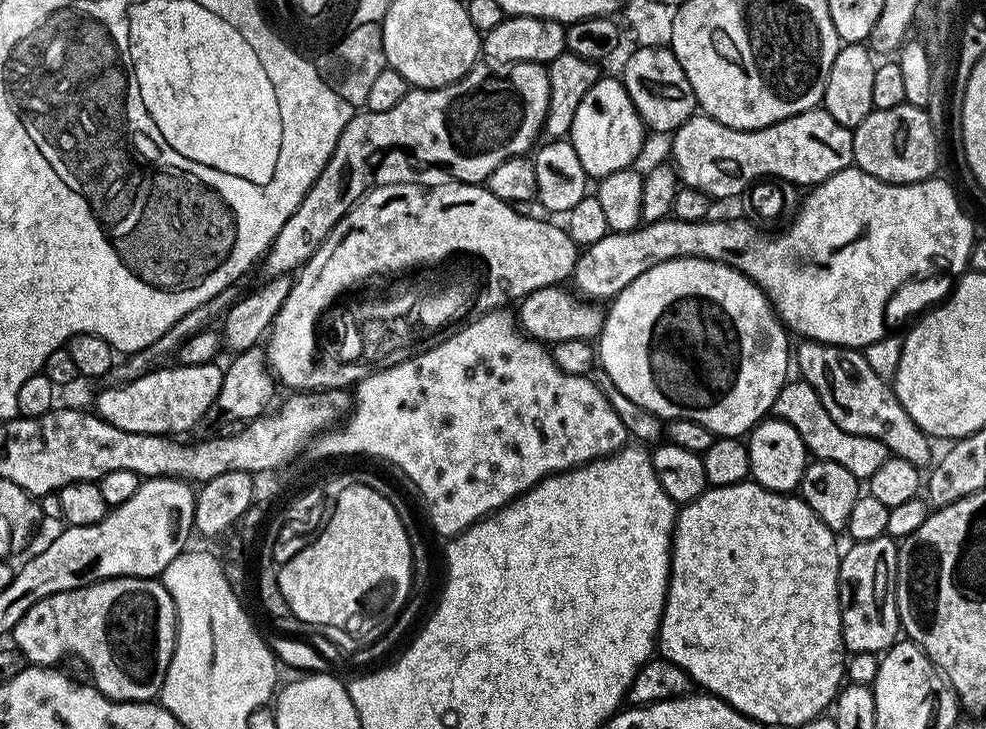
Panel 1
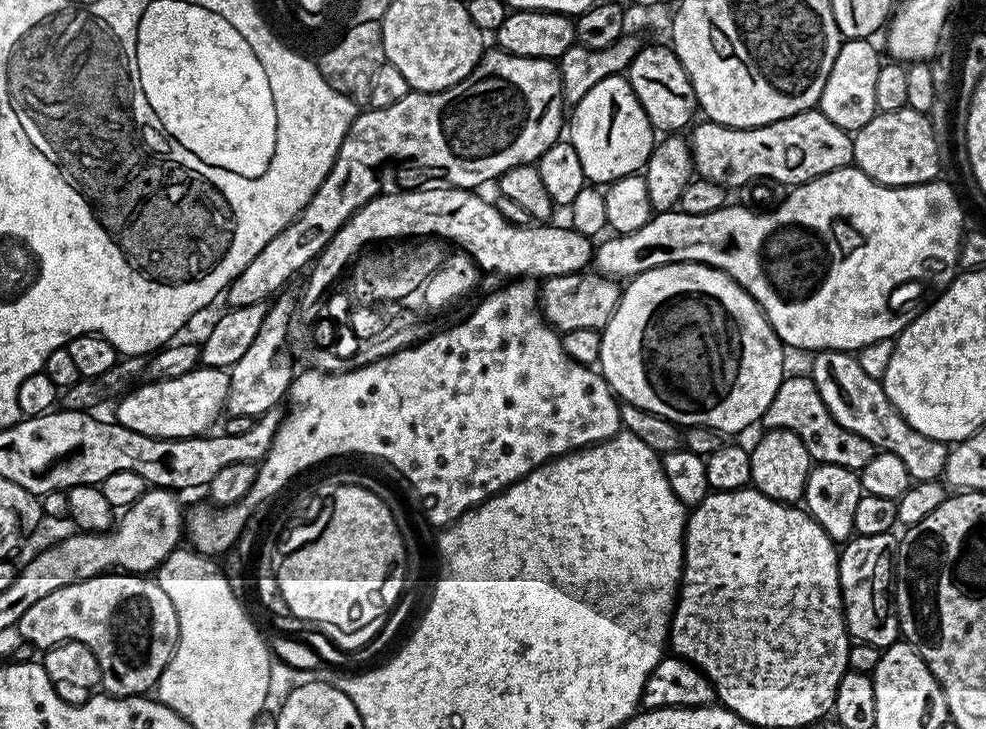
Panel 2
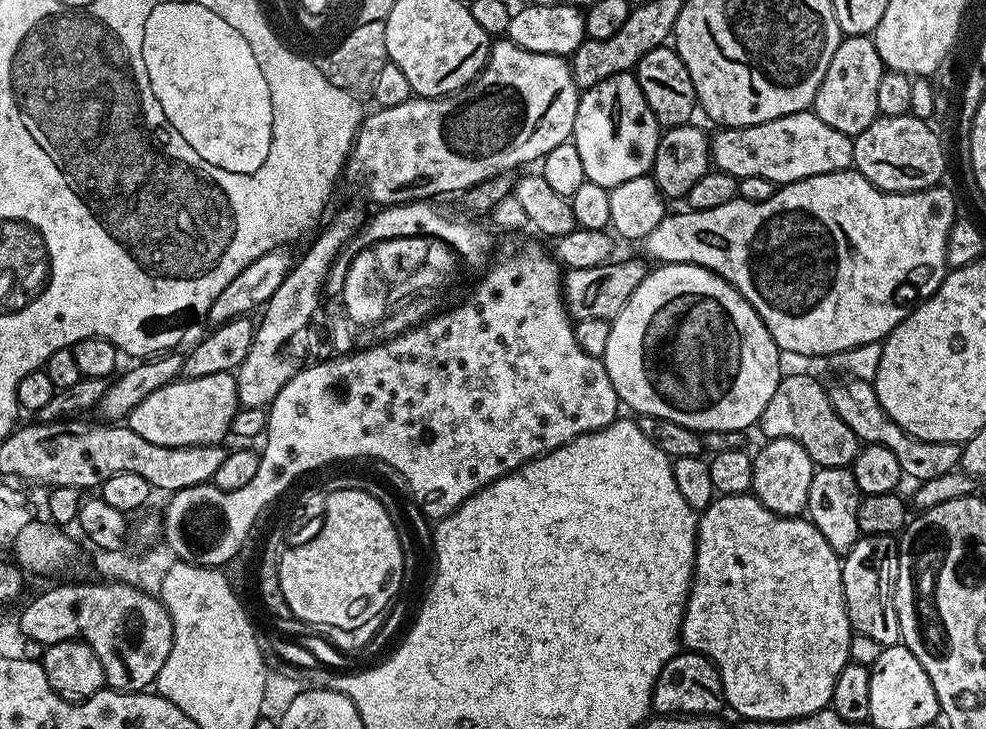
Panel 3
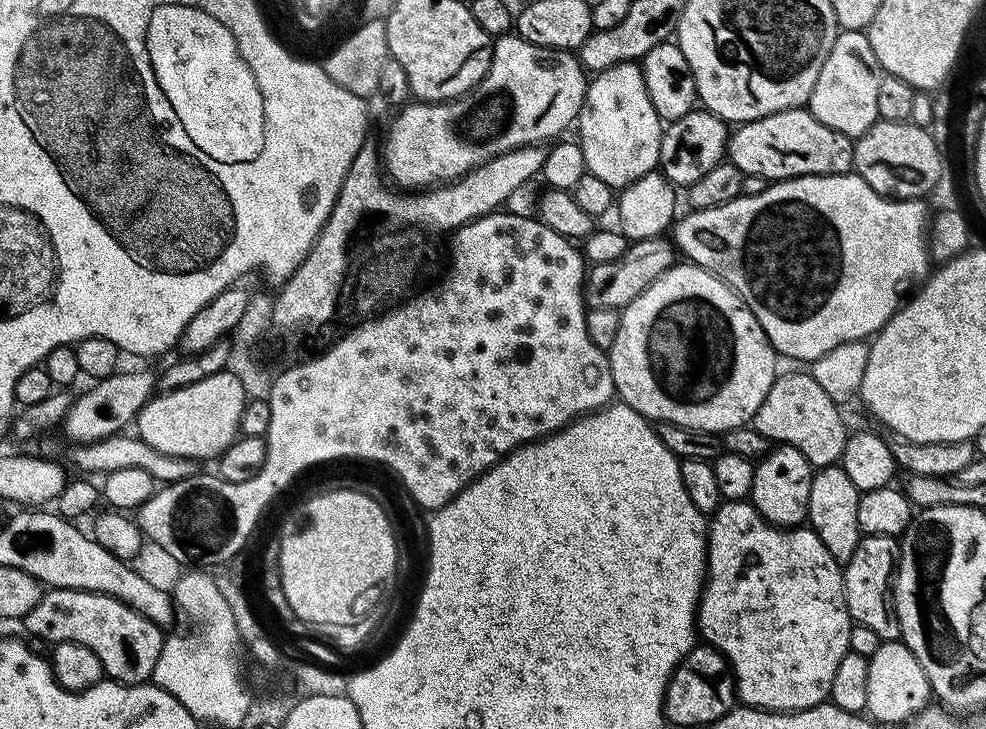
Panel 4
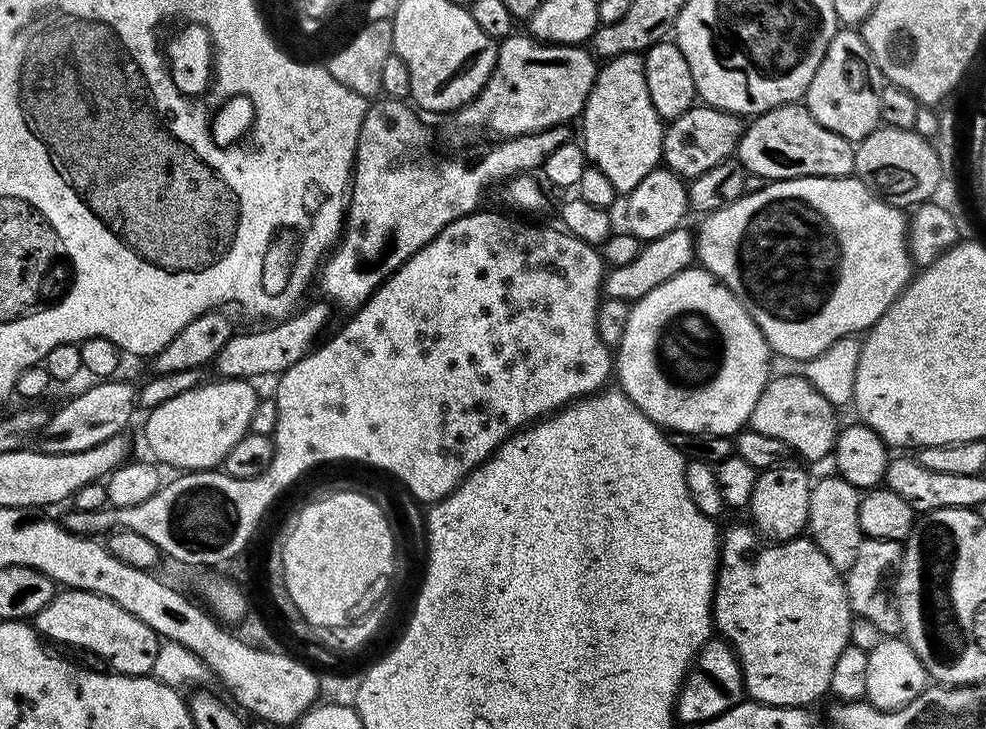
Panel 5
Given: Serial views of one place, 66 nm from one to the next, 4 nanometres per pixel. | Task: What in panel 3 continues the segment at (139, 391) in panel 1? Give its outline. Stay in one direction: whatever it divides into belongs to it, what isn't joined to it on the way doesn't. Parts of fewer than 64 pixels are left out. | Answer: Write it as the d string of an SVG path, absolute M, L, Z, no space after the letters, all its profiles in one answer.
M231 372L222 374L206 374L206 378L190 378L189 380L179 378L171 384L156 389L152 394L142 398L138 406L126 418L127 427L134 430L134 434L146 438L146 442L154 442L157 446L206 446L207 444L220 444L223 436L229 435L231 420L238 409L236 399L236 377Z

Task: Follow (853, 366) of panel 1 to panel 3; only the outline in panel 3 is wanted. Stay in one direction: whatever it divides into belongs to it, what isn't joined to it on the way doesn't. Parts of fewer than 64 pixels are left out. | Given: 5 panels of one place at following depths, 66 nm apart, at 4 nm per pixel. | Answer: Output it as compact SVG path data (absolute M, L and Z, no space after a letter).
M841 375L841 380L836 380L831 385L827 385L826 391L832 408L854 430L854 434L864 444L877 444L886 446L894 458L898 458L898 466L905 477L908 476L912 482L929 480L930 478L942 478L942 474L950 474L960 468L961 445L954 442L930 442L929 440L919 440L917 436L912 436L898 422L891 420L882 410L878 402L878 394L875 387L869 381L853 376Z

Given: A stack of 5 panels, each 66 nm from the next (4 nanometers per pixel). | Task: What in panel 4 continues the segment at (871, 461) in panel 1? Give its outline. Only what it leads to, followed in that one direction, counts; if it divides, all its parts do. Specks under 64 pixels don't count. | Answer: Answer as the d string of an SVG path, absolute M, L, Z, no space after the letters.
M781 371L766 398L762 398L762 406L758 406L752 415L750 424L773 445L789 444L794 446L794 450L802 450L813 469L819 470L835 465L844 453L850 429L844 425L844 416L840 411L841 405L834 403L830 394L814 382L811 371Z

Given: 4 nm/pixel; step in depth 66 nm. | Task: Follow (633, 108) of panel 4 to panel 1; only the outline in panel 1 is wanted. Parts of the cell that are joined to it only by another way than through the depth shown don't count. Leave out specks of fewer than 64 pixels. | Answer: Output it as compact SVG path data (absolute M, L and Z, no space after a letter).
M602 78L590 86L582 102L578 102L578 114L574 114L570 139L574 150L578 150L578 159L586 175L603 178L637 163L635 160L644 148L644 132L646 125L623 83L619 79Z

